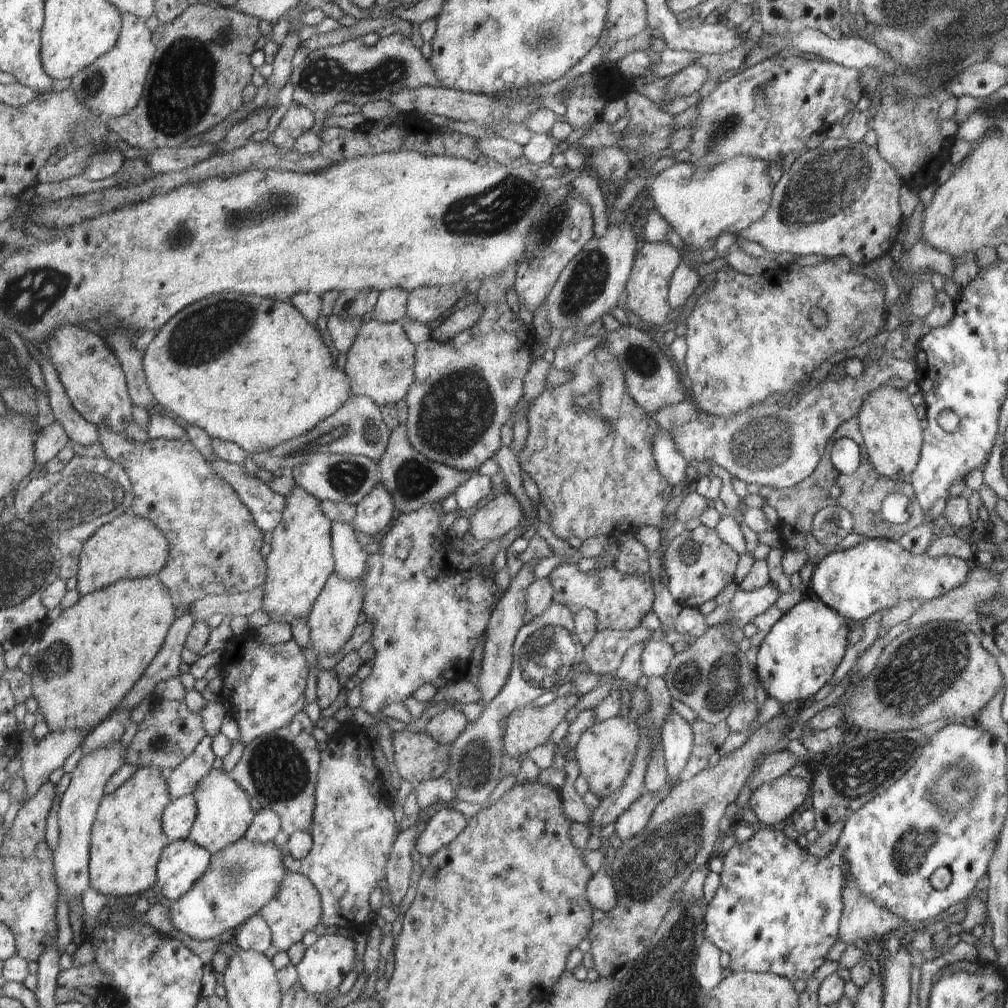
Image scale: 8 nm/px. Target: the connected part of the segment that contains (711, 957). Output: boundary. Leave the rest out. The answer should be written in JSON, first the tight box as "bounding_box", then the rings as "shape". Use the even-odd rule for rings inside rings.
{"bounding_box":[694,938,723,992],"shape":[[[706,938],[698,949],[694,960],[695,977],[703,991],[710,992],[722,980],[723,967],[720,965],[720,953],[721,950]]]}

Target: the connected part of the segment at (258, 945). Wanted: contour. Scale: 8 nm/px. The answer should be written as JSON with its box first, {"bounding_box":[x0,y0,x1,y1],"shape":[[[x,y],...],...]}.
{"bounding_box":[234,914,271,954],"shape":[[[258,914],[249,918],[238,930],[234,937],[234,944],[242,950],[256,951],[264,954],[270,946],[271,930],[265,920]]]}

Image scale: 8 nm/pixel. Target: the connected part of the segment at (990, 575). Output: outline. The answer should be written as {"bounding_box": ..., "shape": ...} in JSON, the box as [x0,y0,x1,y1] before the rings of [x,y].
{"bounding_box":[907,569,1000,627],"shape":[[[973,569],[969,570],[966,580],[954,590],[947,592],[941,597],[925,601],[924,604],[909,618],[907,627],[921,627],[924,623],[928,624],[934,621],[967,621],[977,613],[983,605],[986,605],[998,592],[1000,588],[1000,573],[992,569]]]}

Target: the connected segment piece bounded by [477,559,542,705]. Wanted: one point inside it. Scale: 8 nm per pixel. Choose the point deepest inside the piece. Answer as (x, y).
(505, 621)

